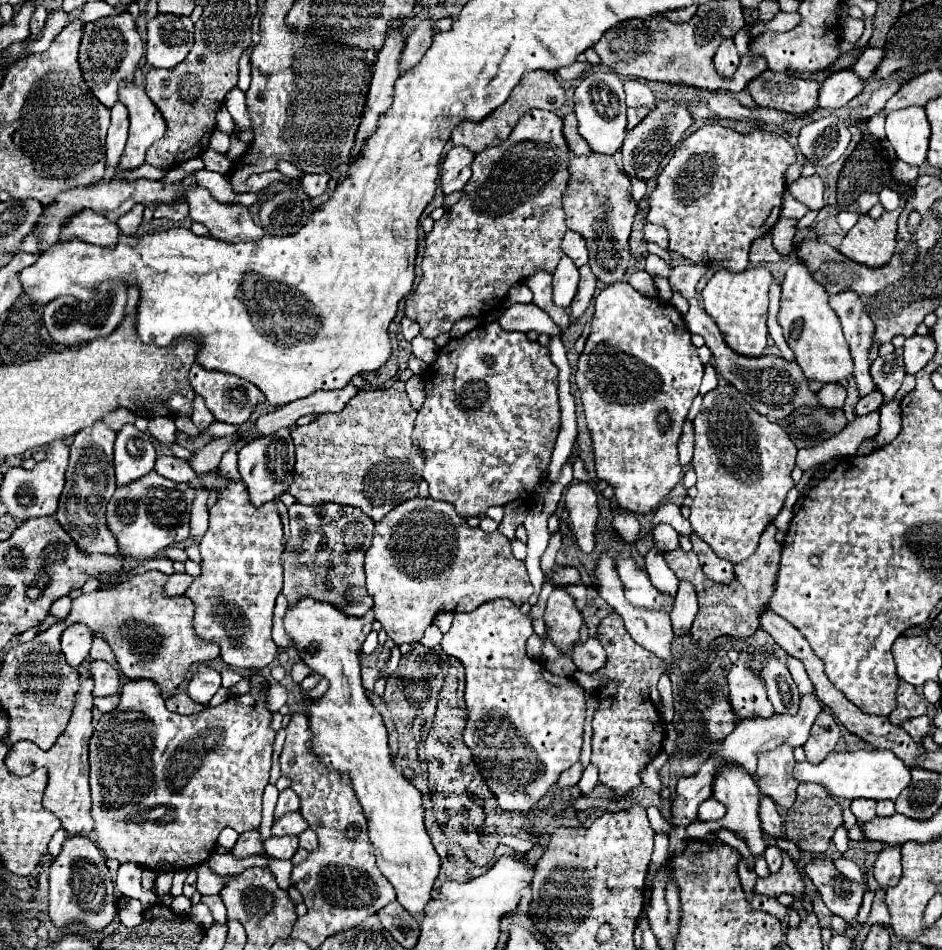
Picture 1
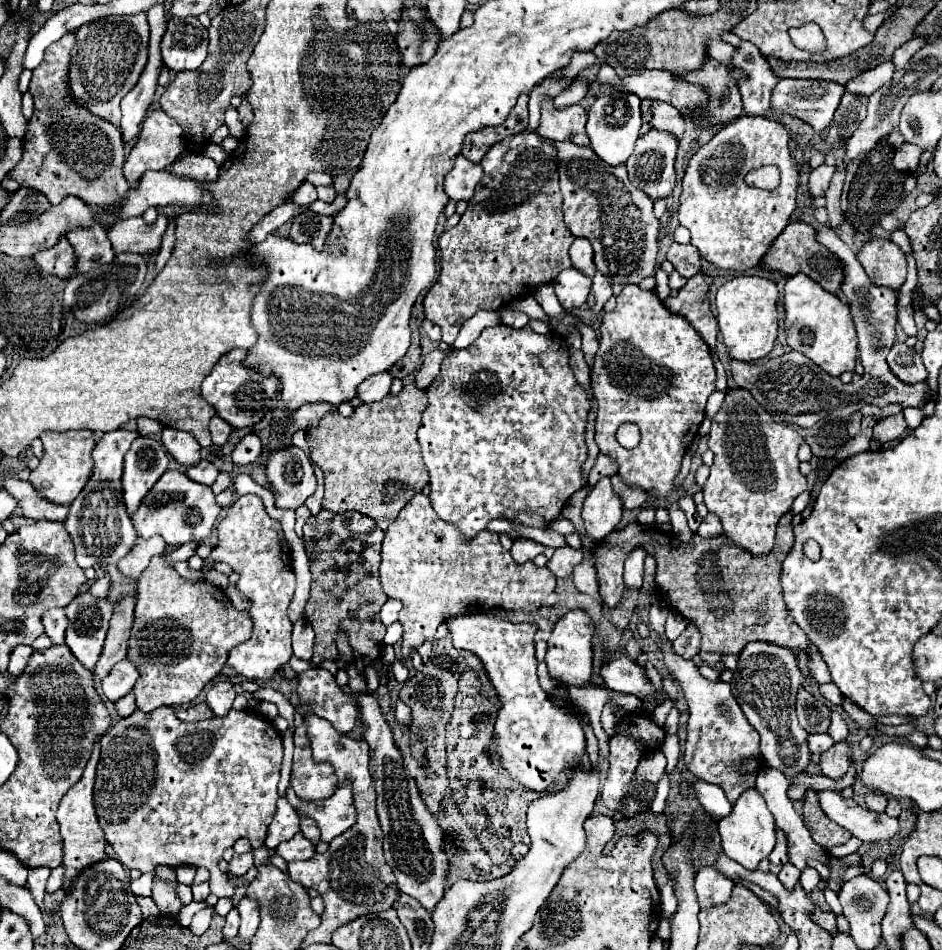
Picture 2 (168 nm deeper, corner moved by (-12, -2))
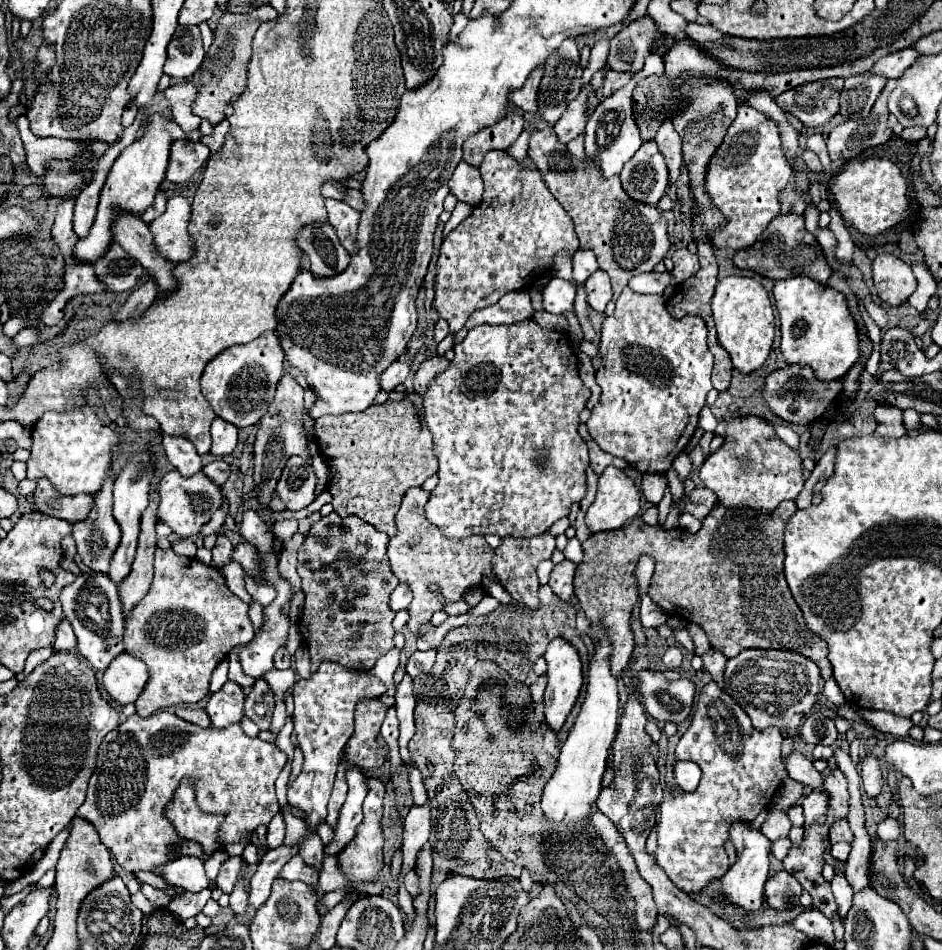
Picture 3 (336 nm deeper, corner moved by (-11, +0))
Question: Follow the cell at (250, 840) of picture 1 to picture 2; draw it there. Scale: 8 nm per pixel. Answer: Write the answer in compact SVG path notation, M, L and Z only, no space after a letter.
M253 851L243 853L243 855L233 855L233 859L229 861L229 873L231 875L243 875L251 865L253 865Z

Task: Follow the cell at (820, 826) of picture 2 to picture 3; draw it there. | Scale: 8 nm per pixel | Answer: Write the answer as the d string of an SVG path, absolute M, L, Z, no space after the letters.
M840 819L840 821L836 821L836 823L830 827L830 841L832 841L832 843L838 843L838 841L852 843L852 841L854 841L854 833L850 831L850 825L848 825L846 819Z

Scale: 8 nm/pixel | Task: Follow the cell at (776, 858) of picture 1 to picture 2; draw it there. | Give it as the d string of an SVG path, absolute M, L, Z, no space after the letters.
M785 863L783 867L781 867L781 871L779 871L779 881L787 887L787 889L793 889L793 885L797 883L797 879L799 879L799 875L801 875L801 871L793 865L793 863Z

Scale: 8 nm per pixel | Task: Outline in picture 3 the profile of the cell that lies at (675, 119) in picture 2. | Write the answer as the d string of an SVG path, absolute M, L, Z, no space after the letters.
M666 121L658 129L654 141L658 145L658 151L666 159L666 165L668 165L668 171L670 171L668 181L670 181L670 185L674 185L674 181L680 175L680 167L682 167L682 141L680 141L678 133L674 131L674 125L670 121Z

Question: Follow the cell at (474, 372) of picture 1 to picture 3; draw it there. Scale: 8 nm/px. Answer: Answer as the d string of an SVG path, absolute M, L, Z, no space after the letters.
M526 319L518 325L476 325L468 331L466 339L454 345L456 357L450 361L450 367L440 373L422 395L424 399L424 419L434 435L434 453L440 461L438 475L440 481L432 491L432 497L426 505L426 517L430 523L440 527L440 531L450 539L462 539L468 535L498 535L498 537L534 537L548 531L560 517L570 513L570 507L584 499L586 493L586 465L588 465L588 447L578 433L580 413L586 407L590 397L590 389L582 383L578 375L578 361L576 351L570 343L570 337L564 331L556 329L542 329L534 319Z

